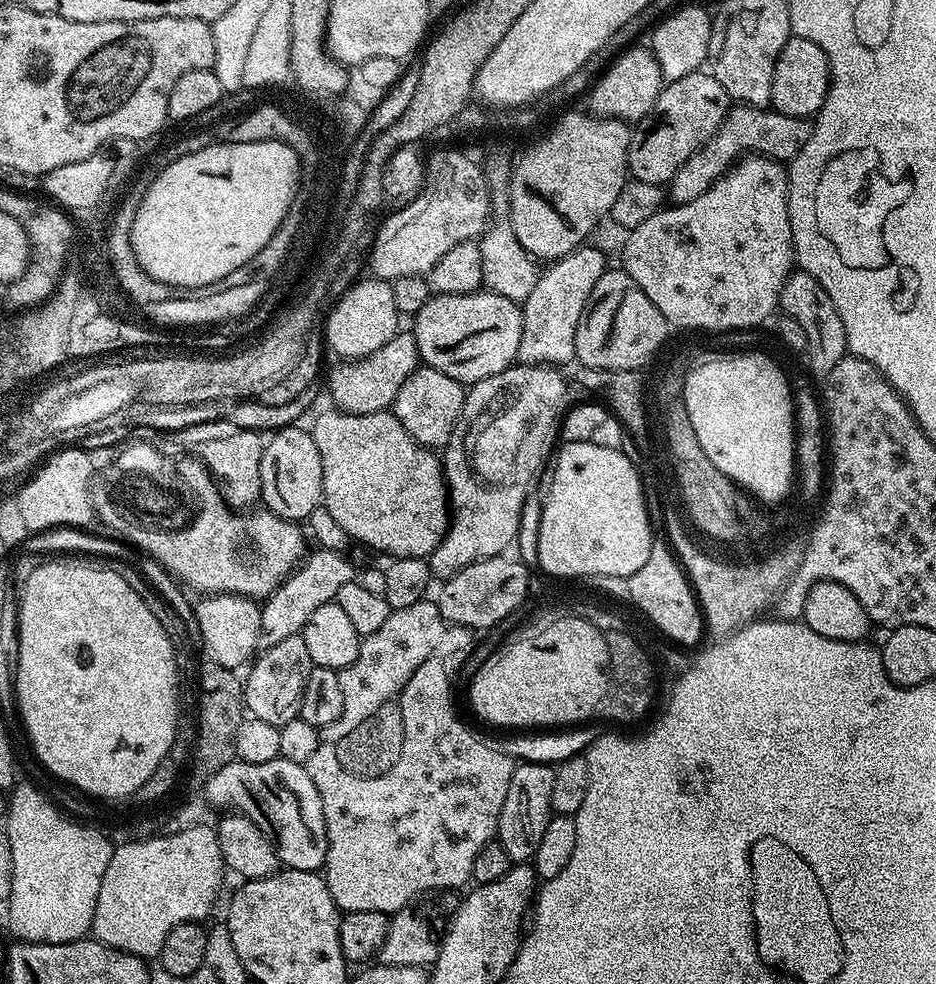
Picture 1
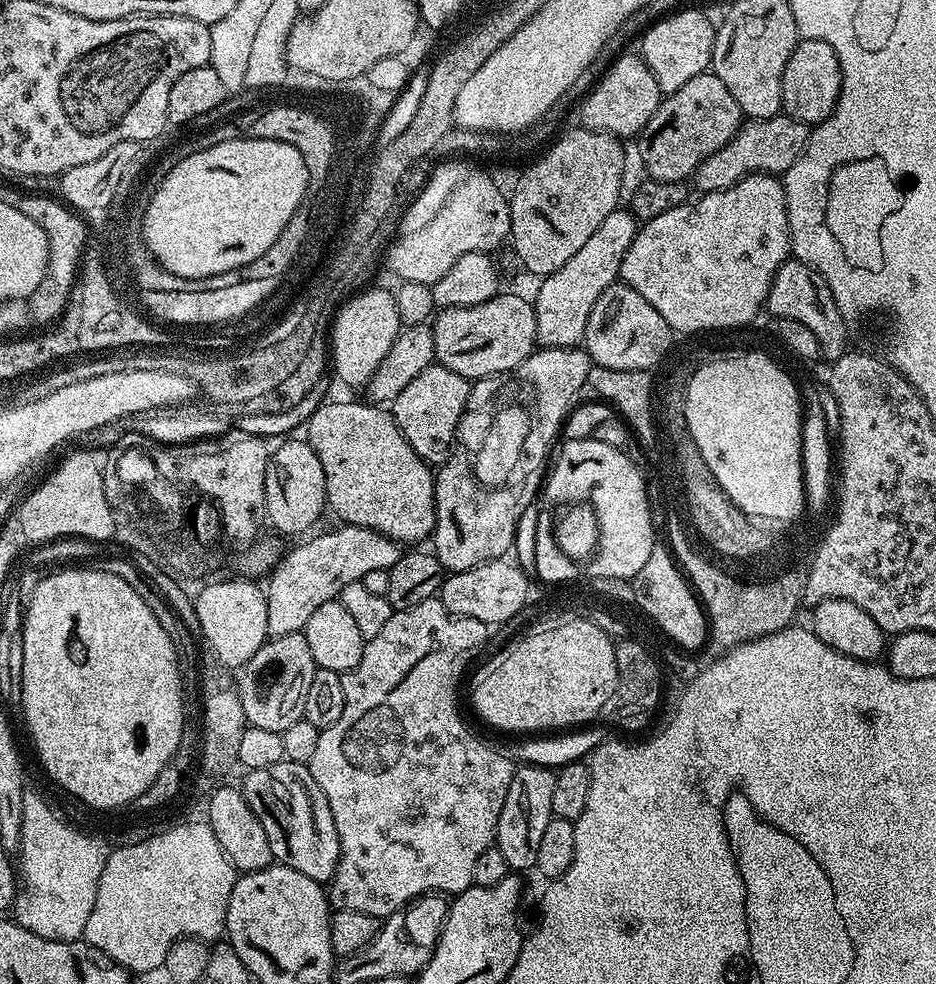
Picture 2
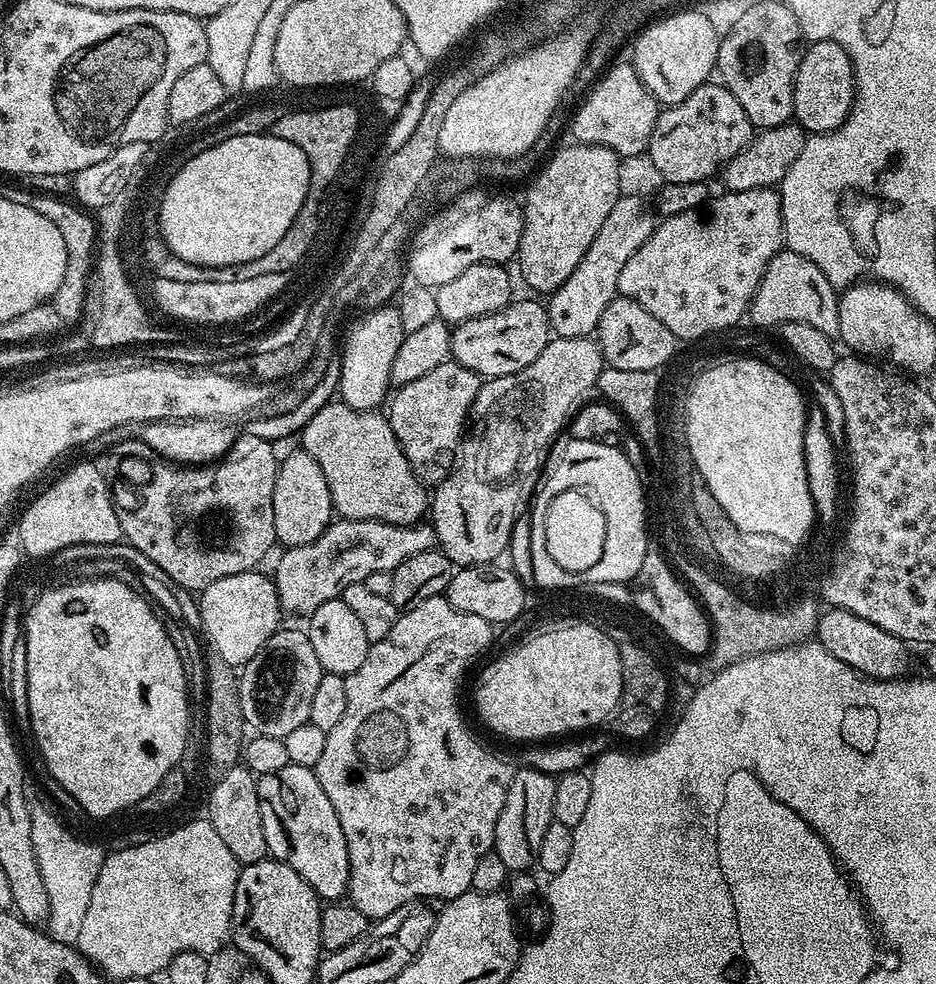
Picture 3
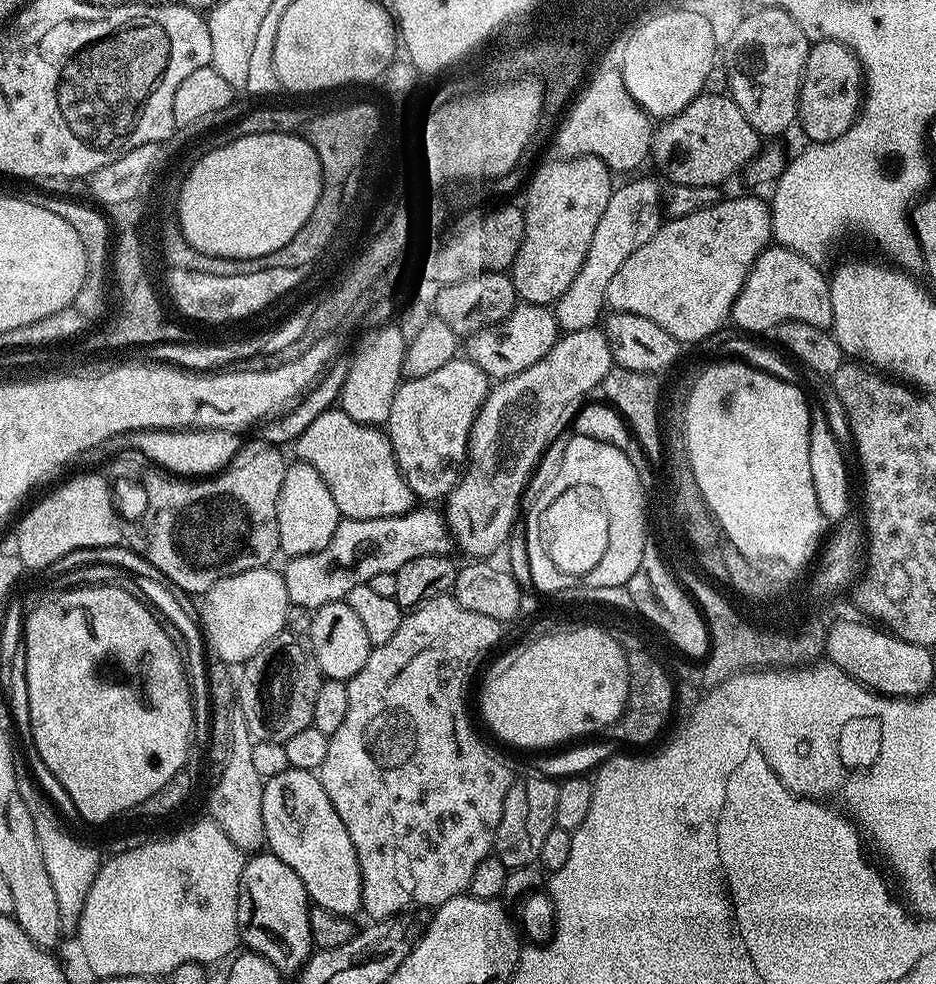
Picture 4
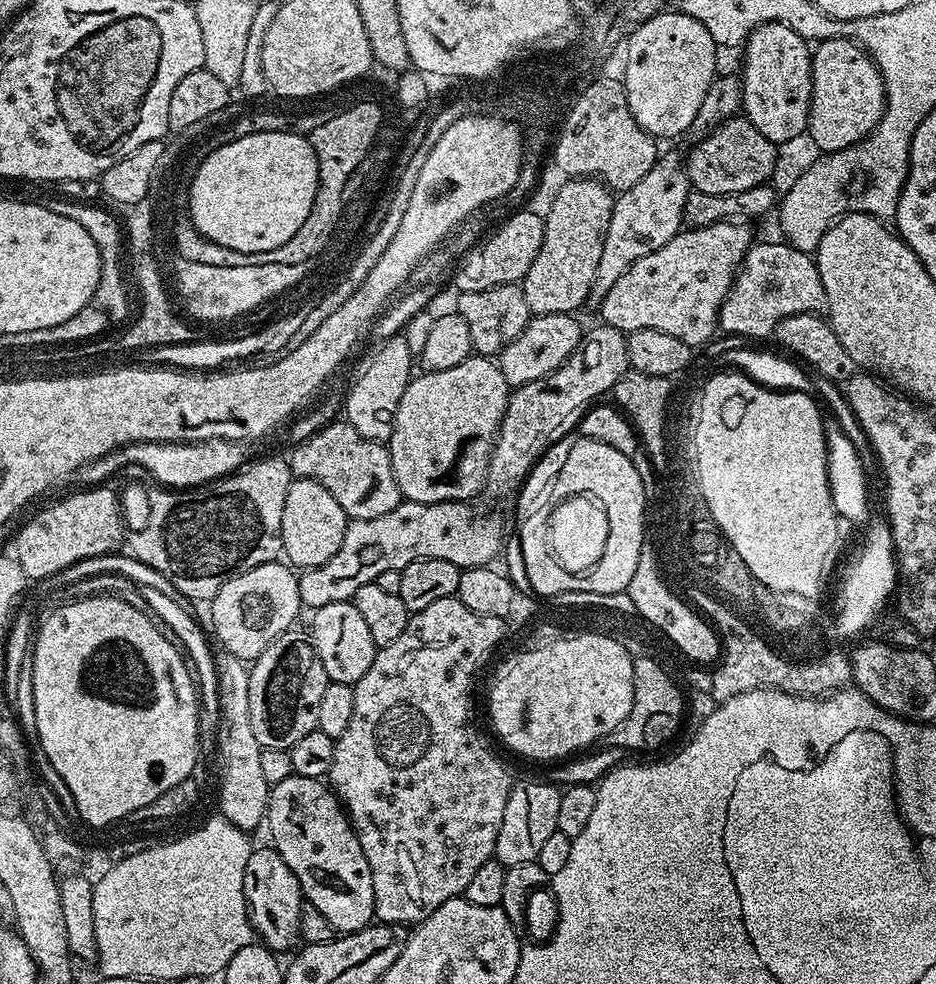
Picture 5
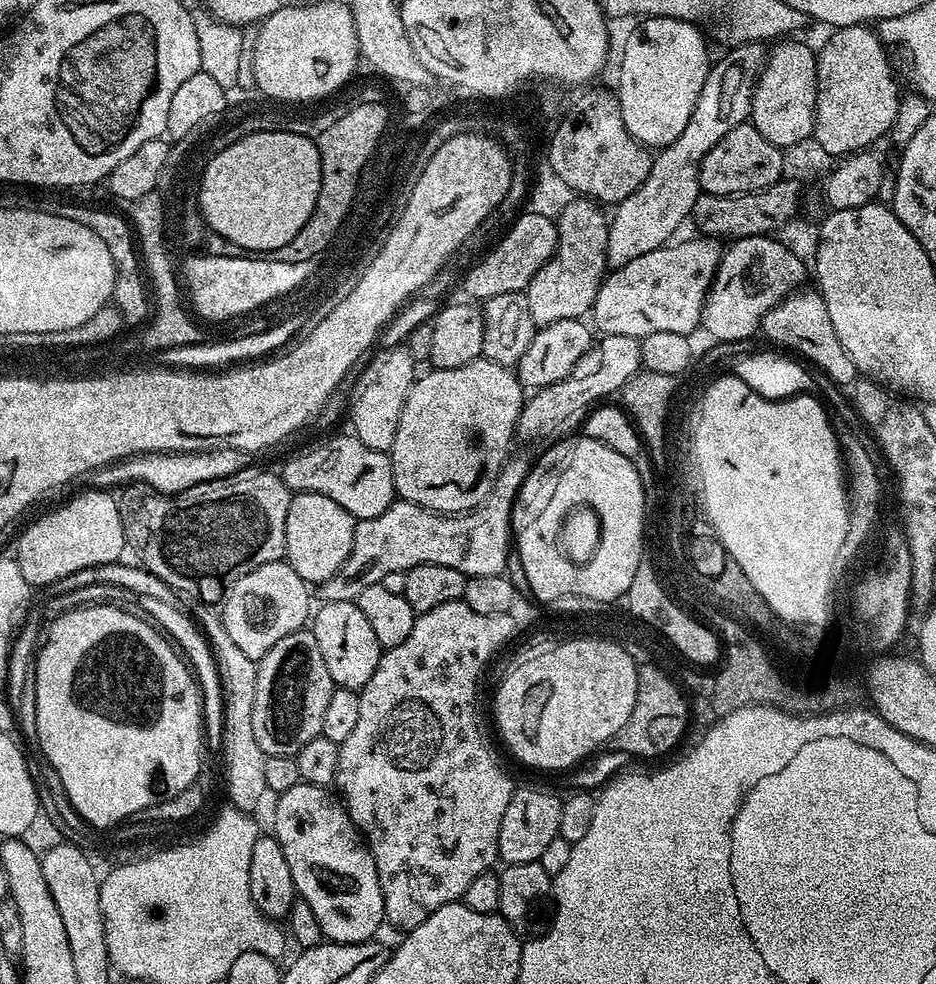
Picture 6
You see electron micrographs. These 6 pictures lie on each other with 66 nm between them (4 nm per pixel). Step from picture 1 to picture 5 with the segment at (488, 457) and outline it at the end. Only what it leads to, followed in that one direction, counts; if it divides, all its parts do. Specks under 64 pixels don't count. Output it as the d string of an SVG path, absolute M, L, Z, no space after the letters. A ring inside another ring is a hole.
M603 322L597 323L597 328L587 329L581 339L578 351L566 363L554 370L544 380L535 380L523 384L509 395L508 405L504 411L504 420L496 431L496 443L492 445L492 457L488 463L487 491L497 492L500 496L508 496L517 491L528 479L529 472L536 465L537 460L549 451L568 431L575 429L585 412L601 398L607 397L613 386L622 378L624 372L629 371L628 338L614 326Z

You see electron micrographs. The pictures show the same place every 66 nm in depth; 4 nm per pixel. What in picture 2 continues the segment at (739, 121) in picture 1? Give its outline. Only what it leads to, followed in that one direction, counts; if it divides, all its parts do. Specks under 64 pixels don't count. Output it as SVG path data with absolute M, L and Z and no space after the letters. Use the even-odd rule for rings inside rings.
M783 114L765 120L745 119L730 142L722 146L722 150L714 150L706 162L696 167L697 193L721 192L734 186L742 178L753 176L755 172L783 174L794 166L794 162L804 153L810 135L809 125L798 122Z

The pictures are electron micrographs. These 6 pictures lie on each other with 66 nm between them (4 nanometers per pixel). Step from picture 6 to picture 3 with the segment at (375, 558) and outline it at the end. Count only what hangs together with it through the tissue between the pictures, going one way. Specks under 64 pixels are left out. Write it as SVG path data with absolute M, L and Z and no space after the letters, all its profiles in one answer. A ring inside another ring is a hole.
M333 519L328 529L314 538L314 542L281 551L280 561L274 571L280 611L307 618L325 602L341 599L346 586L363 584L369 574L375 574L378 570L391 573L402 562L406 562L406 558L436 547L436 532L428 522L413 526L381 520Z

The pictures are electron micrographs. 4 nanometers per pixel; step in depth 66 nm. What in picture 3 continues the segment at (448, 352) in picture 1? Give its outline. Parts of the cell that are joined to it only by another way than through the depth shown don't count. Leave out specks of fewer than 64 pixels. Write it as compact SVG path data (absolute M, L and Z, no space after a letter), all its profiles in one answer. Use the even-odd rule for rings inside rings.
M516 298L494 314L455 325L452 328L451 359L474 370L481 378L518 374L518 370L526 370L526 366L546 350L549 339L547 307L541 301L539 304L536 300Z

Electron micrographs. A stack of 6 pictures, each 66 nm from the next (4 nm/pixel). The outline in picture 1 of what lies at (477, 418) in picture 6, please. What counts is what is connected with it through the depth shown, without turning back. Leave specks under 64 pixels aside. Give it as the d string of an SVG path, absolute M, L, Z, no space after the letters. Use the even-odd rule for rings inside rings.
M421 366L414 374L410 374L410 378L406 378L406 382L402 382L402 390L398 390L398 398L394 398L390 411L419 444L440 450L447 445L458 422L465 391L465 385L454 378L433 368Z

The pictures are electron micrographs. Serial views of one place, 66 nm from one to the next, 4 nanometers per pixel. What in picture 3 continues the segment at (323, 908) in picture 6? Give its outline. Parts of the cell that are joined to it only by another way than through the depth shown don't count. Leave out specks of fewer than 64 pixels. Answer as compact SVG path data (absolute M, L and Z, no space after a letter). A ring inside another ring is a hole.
M287 764L274 774L259 777L256 790L269 853L294 869L321 901L339 901L347 893L350 878L346 834L342 834L342 822L338 822L338 814L334 814L334 806L330 806L315 771Z

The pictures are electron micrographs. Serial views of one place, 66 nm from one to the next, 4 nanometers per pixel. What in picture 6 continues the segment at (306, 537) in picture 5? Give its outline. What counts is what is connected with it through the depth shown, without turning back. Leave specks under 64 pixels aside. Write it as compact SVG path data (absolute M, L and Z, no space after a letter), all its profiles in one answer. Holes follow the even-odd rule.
M295 493L286 514L286 563L309 586L319 586L328 581L346 562L354 542L357 521L338 502L330 502L323 494Z

